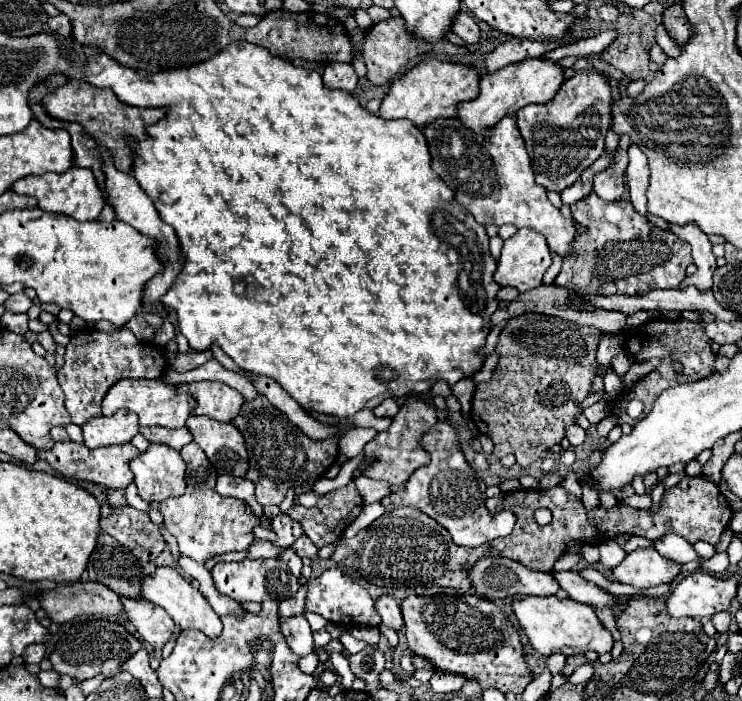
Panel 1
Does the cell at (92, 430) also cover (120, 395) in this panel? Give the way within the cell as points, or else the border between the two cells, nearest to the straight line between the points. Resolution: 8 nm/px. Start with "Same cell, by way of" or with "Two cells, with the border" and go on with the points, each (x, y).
Two cells, with the border (102, 414), (109, 416), (113, 413), (116, 413), (119, 409), (129, 409), (129, 411), (135, 412), (136, 416), (138, 416), (140, 426)

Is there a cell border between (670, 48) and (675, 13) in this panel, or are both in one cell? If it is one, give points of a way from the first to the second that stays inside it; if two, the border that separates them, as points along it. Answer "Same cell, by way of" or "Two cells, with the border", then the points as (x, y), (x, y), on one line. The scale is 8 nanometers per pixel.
Two cells, with the border (661, 22), (662, 24), (664, 24), (664, 27), (666, 28), (670, 37), (679, 46), (682, 46)

